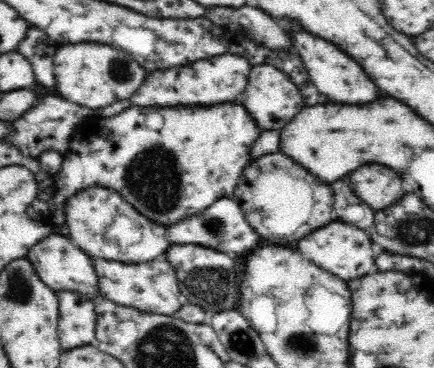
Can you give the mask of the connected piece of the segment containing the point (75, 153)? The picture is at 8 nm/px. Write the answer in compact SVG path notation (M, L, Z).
M238 101L230 105L200 107L131 106L112 117L87 117L76 125L61 168L53 174L56 191L49 203L53 226L64 225L64 203L82 189L104 187L117 191L136 211L160 225L172 225L208 209L214 201L226 197L235 200L238 179L250 163L250 149L260 135L257 123Z

